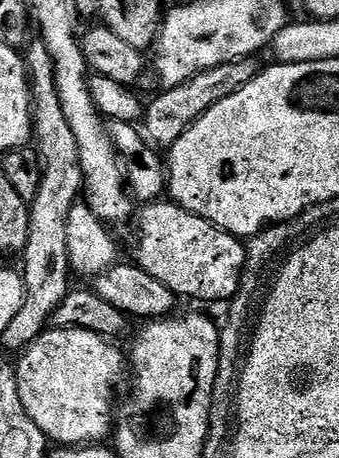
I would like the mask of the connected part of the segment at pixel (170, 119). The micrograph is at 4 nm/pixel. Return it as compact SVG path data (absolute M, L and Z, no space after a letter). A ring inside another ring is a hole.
M243 58L239 62L219 64L219 68L207 68L207 72L199 72L195 76L191 76L191 80L187 80L175 88L162 89L161 95L151 99L150 102L148 99L147 105L144 107L143 121L139 126L141 134L154 148L173 146L175 140L179 140L183 136L183 132L187 132L189 125L202 118L211 108L215 108L215 104L219 104L219 100L239 92L239 88L246 86L257 75L259 66L256 66L255 63L253 58Z

